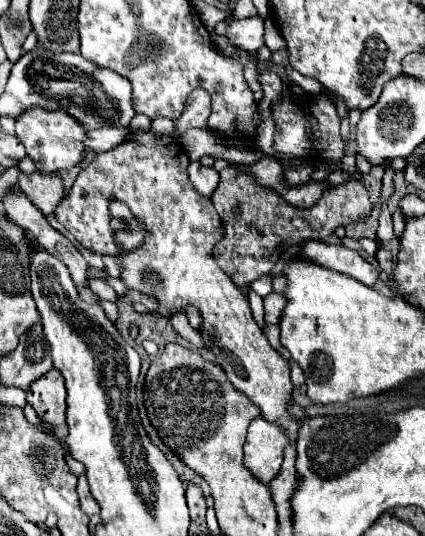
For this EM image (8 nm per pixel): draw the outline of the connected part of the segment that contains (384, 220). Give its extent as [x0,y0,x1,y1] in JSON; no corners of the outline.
[377,206,395,244]

